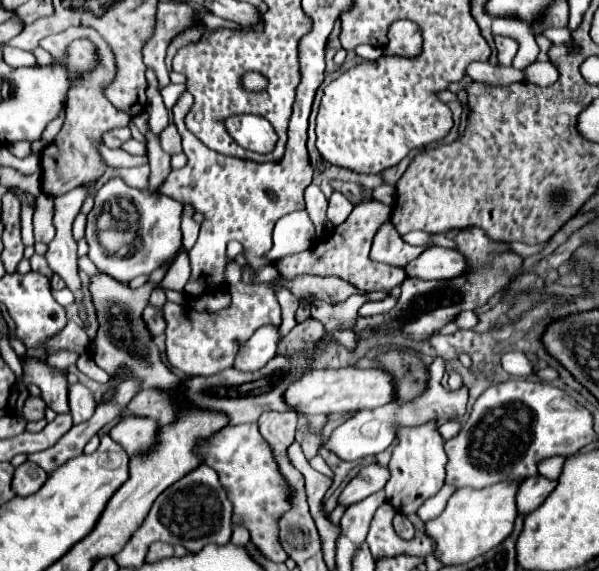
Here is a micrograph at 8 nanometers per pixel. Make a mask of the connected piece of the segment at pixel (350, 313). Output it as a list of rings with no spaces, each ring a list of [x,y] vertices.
[[[366,292],[364,295],[352,295],[344,302],[328,304],[314,300],[312,302],[312,318],[320,320],[332,338],[336,338],[340,344],[354,350],[354,326],[358,318],[358,310],[362,304],[369,301],[379,301],[388,296],[388,292]]]

